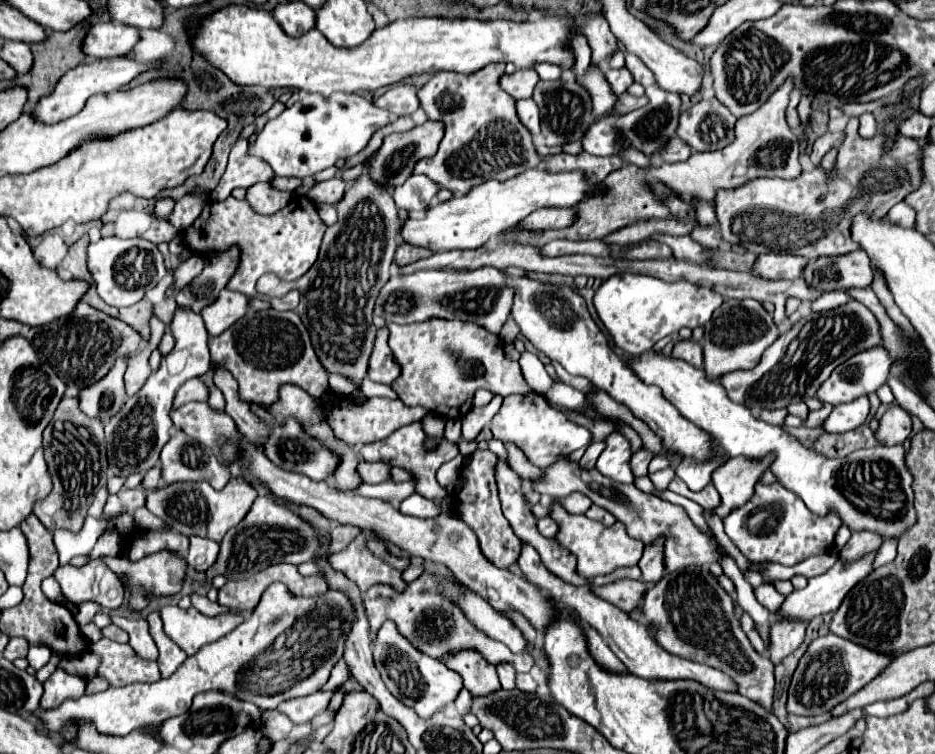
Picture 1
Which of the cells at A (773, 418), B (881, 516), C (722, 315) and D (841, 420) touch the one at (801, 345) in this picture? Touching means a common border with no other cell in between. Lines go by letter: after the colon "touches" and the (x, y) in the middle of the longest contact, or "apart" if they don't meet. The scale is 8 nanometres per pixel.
A: touches (771, 409)
B: touches (732, 399)
C: touches (758, 360)
D: apart

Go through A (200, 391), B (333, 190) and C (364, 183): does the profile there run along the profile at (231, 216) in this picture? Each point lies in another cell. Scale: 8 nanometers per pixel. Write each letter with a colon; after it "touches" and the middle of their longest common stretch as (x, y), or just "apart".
A: apart
B: touches (311, 200)
C: touches (316, 258)

